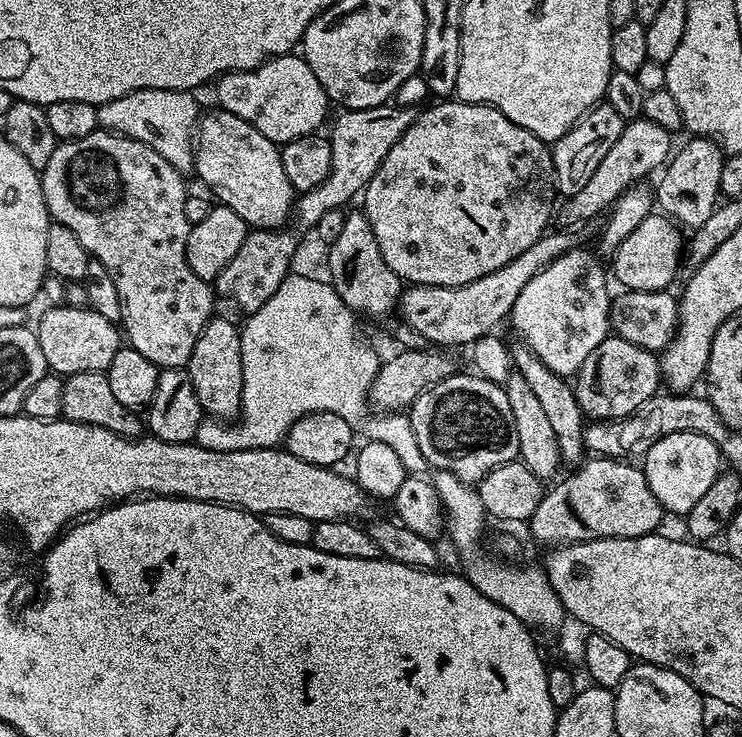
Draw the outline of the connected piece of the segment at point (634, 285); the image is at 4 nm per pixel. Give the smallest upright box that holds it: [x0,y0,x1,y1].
[610,214,686,292]

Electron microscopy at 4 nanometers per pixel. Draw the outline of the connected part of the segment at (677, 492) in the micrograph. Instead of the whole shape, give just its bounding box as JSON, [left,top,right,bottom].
[642,432,722,514]

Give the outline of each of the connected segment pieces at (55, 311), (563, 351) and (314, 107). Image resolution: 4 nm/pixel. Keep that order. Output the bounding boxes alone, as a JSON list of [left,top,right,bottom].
[[34,306,122,378],[510,246,610,377],[215,55,330,146]]

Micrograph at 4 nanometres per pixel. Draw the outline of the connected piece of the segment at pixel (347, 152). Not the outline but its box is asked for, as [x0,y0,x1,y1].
[294,104,413,226]

